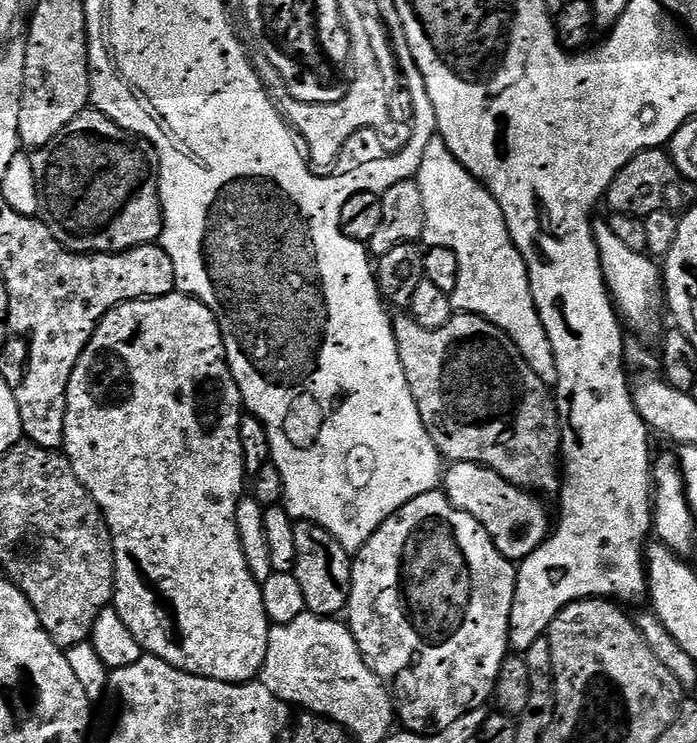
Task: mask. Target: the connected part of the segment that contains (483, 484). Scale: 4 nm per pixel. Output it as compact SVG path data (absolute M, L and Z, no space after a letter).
M470 462L453 463L449 468L452 469L449 472L447 469L442 476L442 491L444 495L458 510L470 514L483 526L486 534L490 534L494 546L506 559L513 562L522 561L530 554L534 554L534 550L538 550L544 545L545 540L550 535L550 520L548 524L547 510L535 500L537 497L531 491L508 483L494 470L482 468L479 464L471 464Z

